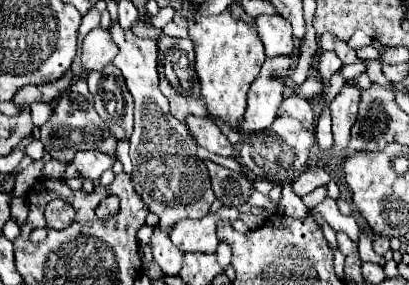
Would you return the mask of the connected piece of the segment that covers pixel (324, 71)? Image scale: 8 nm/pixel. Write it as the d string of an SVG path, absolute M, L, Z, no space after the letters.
M322 51L318 55L318 73L328 81L338 69L342 67L342 61L338 59L336 51Z

